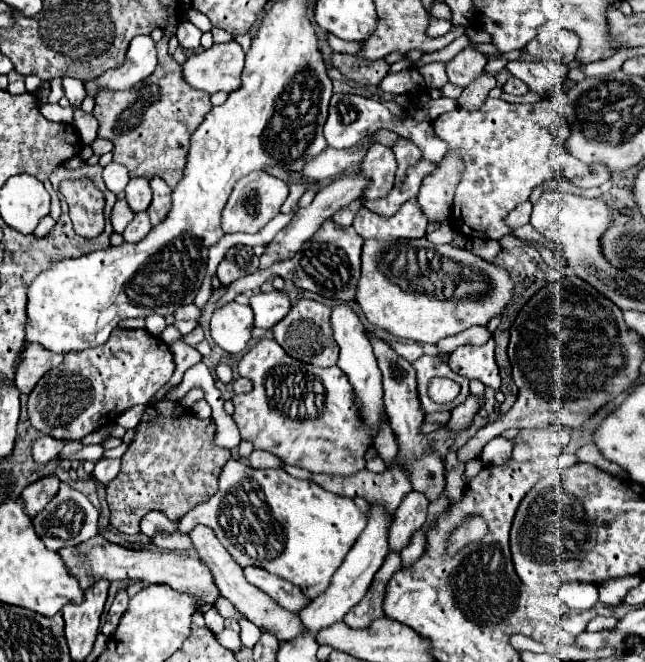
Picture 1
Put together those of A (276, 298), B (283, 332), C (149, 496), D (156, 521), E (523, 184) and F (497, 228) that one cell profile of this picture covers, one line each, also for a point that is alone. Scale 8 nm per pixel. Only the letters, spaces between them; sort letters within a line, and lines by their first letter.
A
B
C
D
E F

